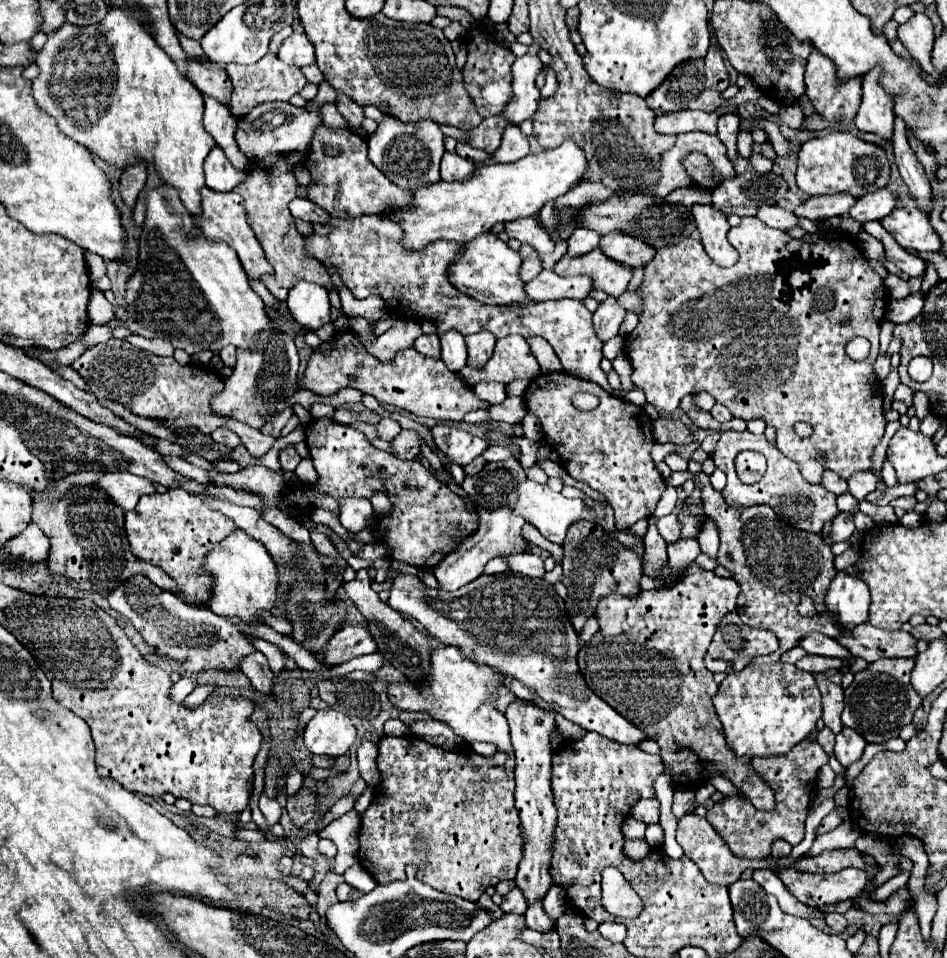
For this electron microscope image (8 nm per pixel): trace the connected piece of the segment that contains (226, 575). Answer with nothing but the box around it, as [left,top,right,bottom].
[204,529,276,623]

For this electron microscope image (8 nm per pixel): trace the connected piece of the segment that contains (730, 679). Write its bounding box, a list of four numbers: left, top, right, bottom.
[714,661,822,757]

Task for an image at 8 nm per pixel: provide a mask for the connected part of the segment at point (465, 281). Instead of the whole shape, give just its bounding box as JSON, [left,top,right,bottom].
[448,233,532,305]

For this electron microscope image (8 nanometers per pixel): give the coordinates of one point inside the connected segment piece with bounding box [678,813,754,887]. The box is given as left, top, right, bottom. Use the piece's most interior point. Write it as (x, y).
(700, 842)

